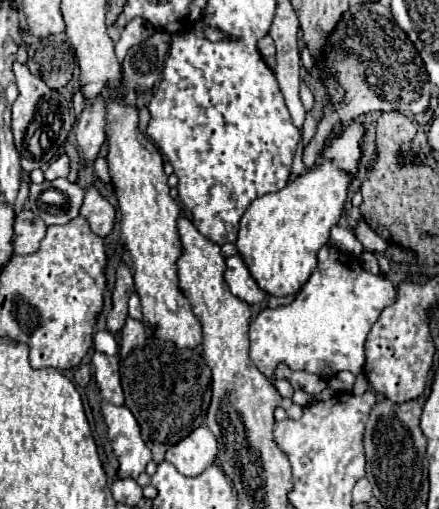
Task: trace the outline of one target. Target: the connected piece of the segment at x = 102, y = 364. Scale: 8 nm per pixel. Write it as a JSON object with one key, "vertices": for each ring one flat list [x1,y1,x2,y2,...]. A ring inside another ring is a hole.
{"vertices":[[102,352,92,354,92,364,96,368,96,382,104,400,110,404,124,404,124,392,122,392,119,374,120,360,118,356,106,356]]}

